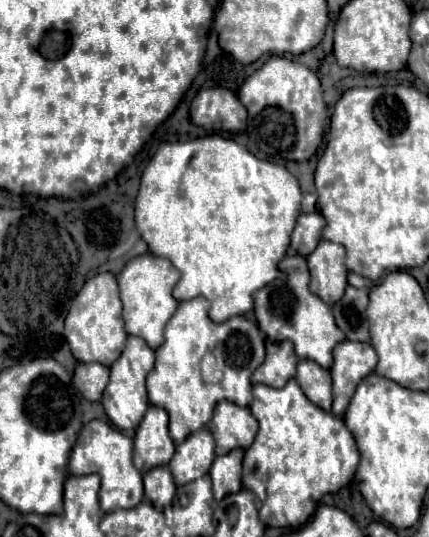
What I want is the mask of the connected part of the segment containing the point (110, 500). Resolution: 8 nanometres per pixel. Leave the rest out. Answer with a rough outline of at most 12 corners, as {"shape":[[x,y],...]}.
{"shape":[[89,421],[69,457],[71,475],[101,477],[105,513],[143,501],[133,439]]}

